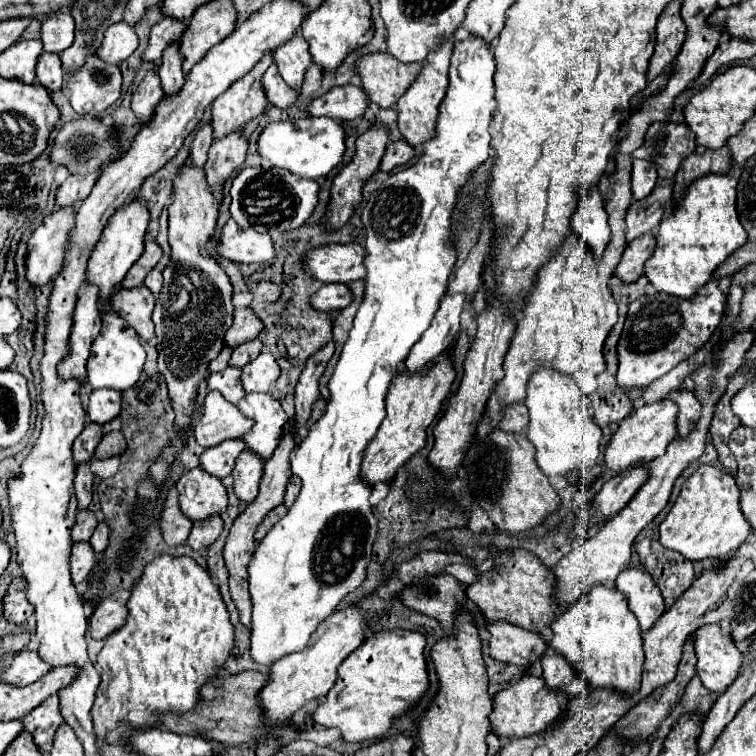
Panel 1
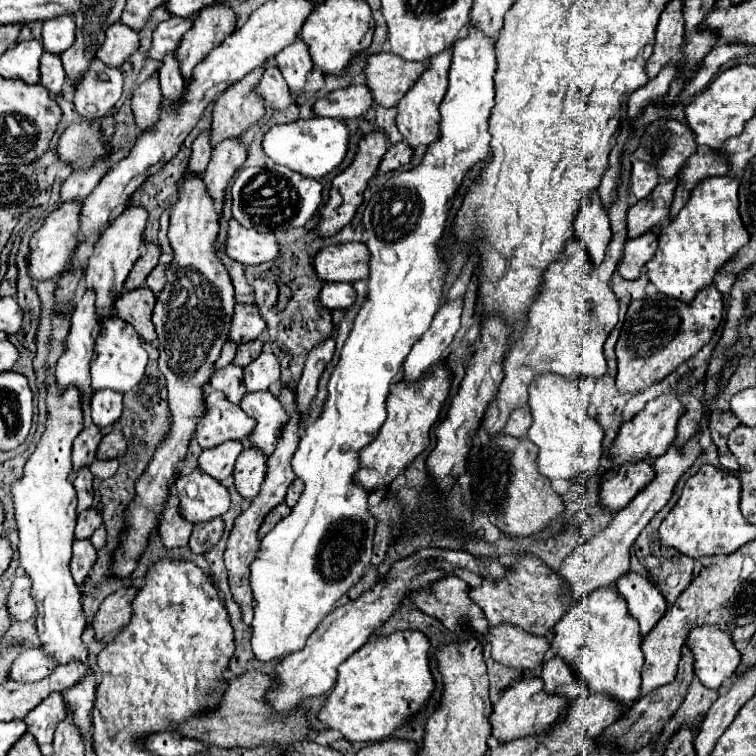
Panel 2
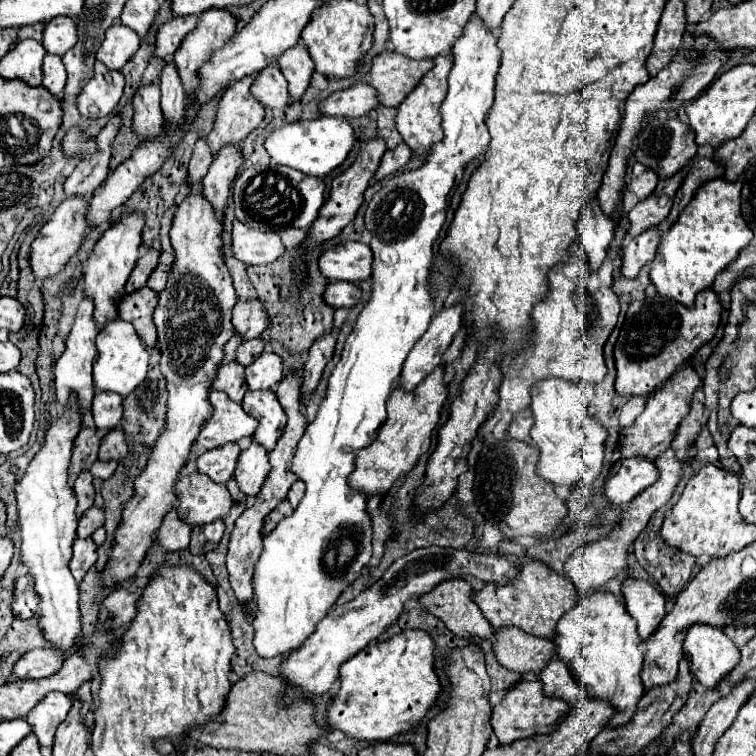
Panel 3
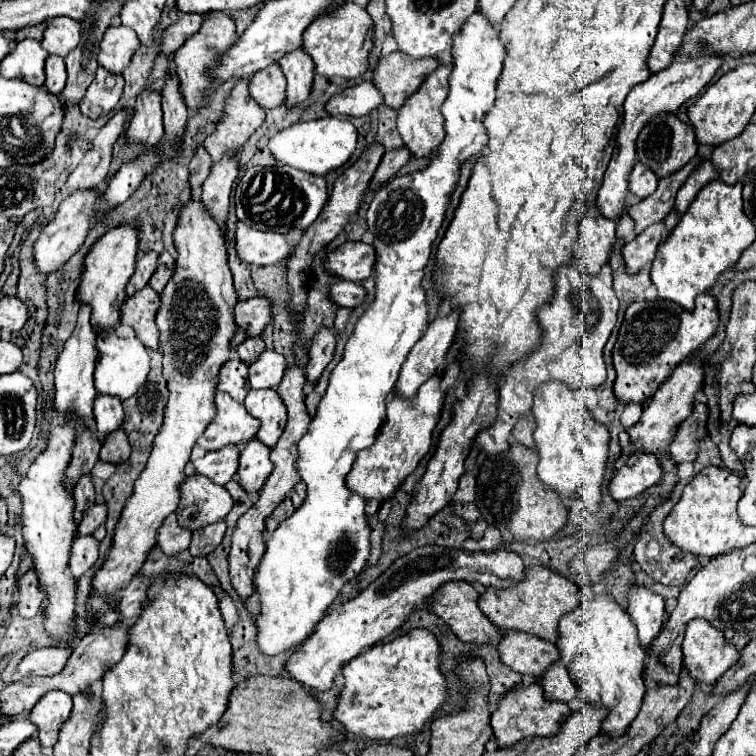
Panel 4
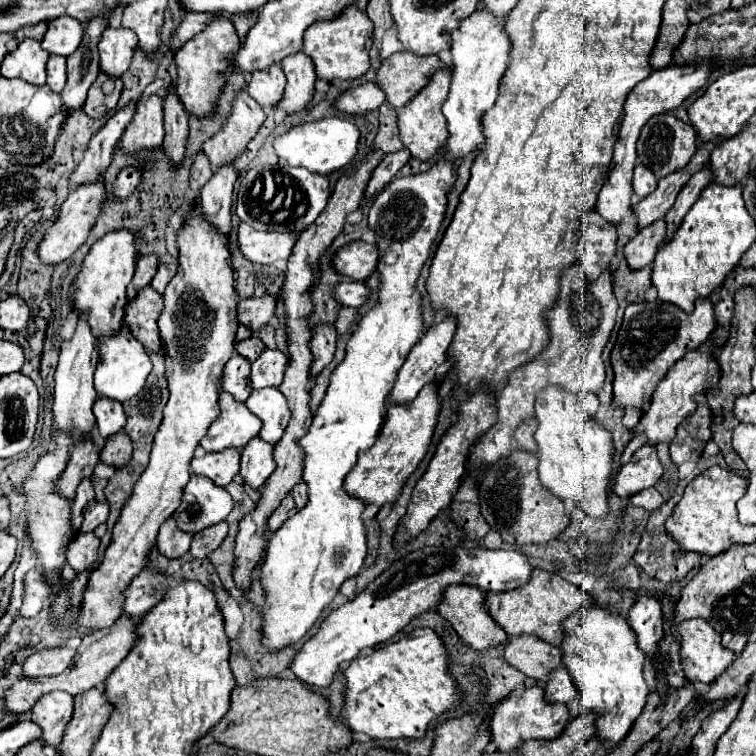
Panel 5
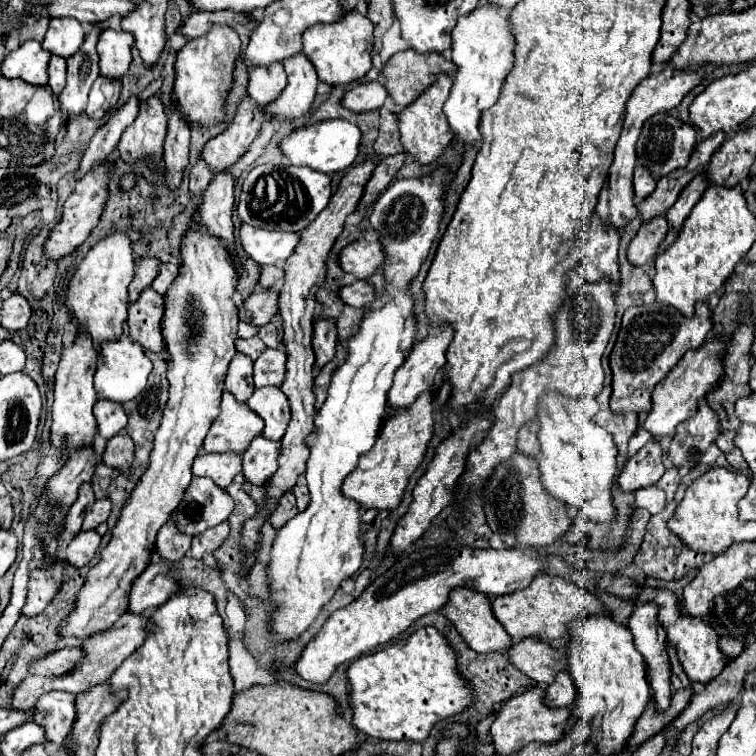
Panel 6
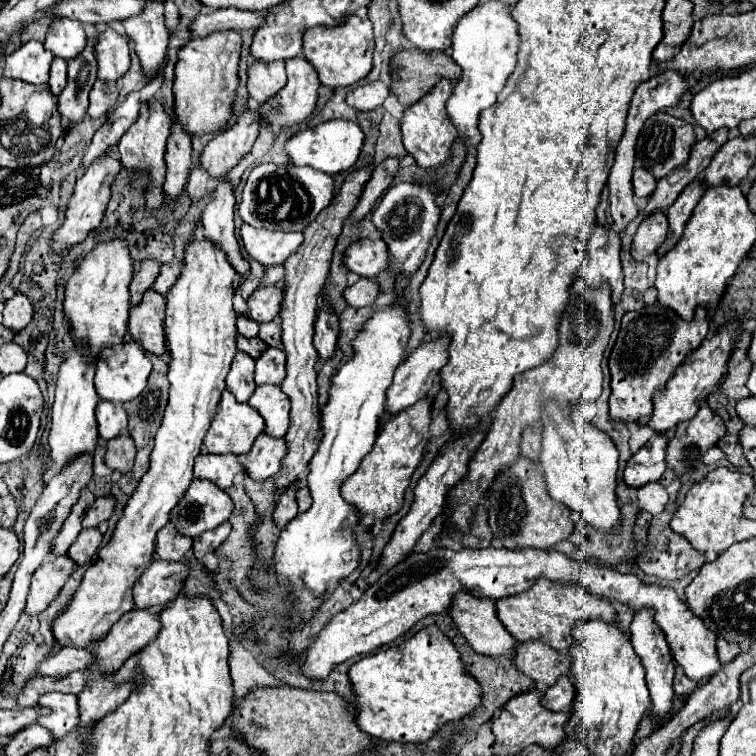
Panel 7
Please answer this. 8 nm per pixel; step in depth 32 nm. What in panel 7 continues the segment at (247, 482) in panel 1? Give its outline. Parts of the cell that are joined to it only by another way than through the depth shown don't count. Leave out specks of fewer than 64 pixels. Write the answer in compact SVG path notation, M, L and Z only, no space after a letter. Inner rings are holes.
M260 434L254 440L254 448L248 454L246 472L254 476L254 480L266 480L280 472L282 458L286 456L288 446L284 438L274 438L268 434Z

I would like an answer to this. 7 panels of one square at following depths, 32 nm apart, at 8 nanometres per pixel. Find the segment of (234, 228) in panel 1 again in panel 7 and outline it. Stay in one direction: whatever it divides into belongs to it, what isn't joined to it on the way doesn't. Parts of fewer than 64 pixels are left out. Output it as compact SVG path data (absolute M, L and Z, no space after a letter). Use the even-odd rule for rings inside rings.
M242 224L240 238L246 252L264 266L284 264L286 258L304 242L302 232L272 232L266 228L252 228L248 224Z

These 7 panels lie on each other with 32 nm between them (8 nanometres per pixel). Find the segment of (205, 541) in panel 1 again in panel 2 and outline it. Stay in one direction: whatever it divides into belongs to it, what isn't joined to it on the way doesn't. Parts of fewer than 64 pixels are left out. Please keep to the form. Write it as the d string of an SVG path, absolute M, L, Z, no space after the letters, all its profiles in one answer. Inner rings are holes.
M214 518L214 520L206 522L206 524L194 524L188 546L190 546L190 550L194 554L206 554L208 550L214 548L214 544L218 544L222 532L224 532L222 518Z

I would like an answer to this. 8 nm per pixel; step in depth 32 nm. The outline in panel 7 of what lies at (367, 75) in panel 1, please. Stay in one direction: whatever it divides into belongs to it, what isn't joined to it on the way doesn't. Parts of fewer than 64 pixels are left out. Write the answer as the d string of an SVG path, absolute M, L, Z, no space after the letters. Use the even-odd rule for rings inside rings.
M402 50L396 58L396 64L402 66L400 80L392 80L390 90L398 96L404 106L416 104L424 98L430 88L434 88L442 78L456 82L460 78L458 64L442 50Z

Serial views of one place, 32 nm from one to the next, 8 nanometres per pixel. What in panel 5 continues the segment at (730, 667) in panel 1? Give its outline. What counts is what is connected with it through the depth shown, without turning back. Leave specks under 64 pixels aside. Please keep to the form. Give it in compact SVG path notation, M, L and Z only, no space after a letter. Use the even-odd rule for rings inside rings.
M692 618L684 620L682 624L674 624L674 628L670 628L670 636L680 642L680 660L690 682L704 682L704 684L714 682L718 674L722 674L726 666L730 666L736 658L734 652L722 648L720 634L702 618Z

